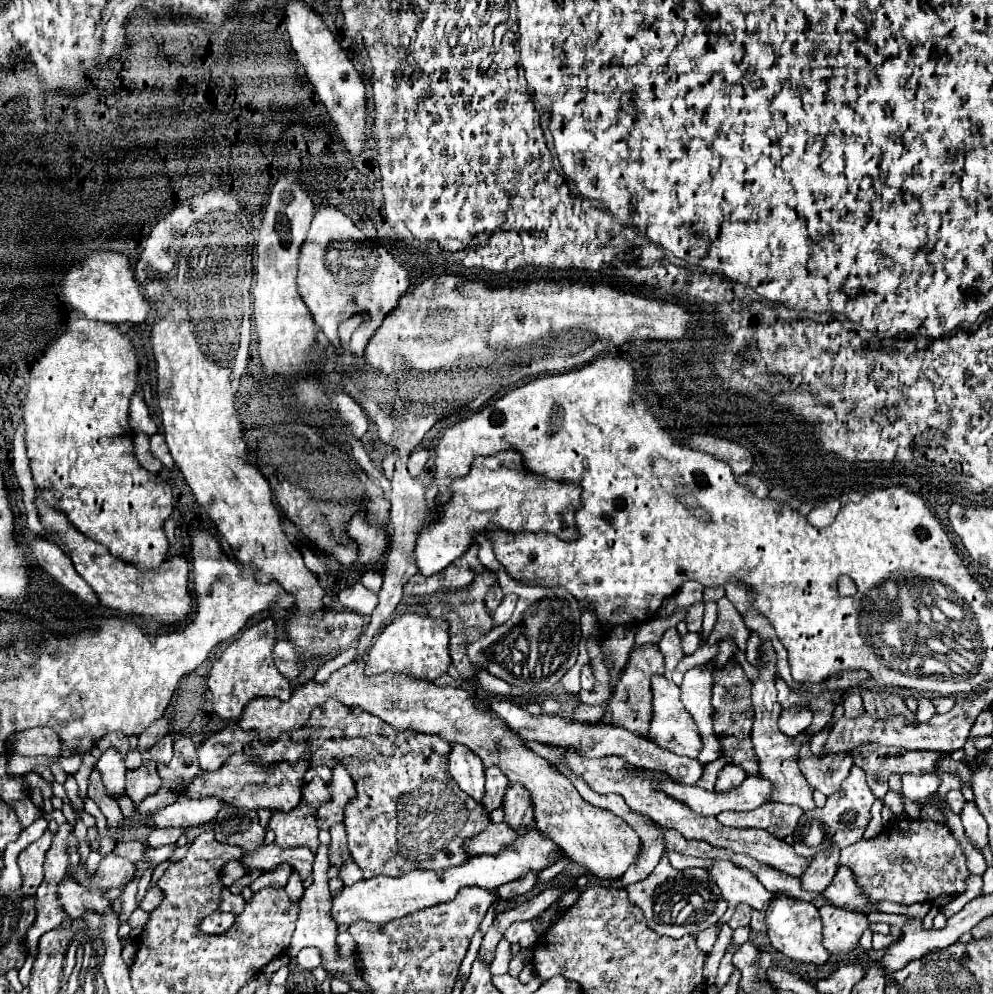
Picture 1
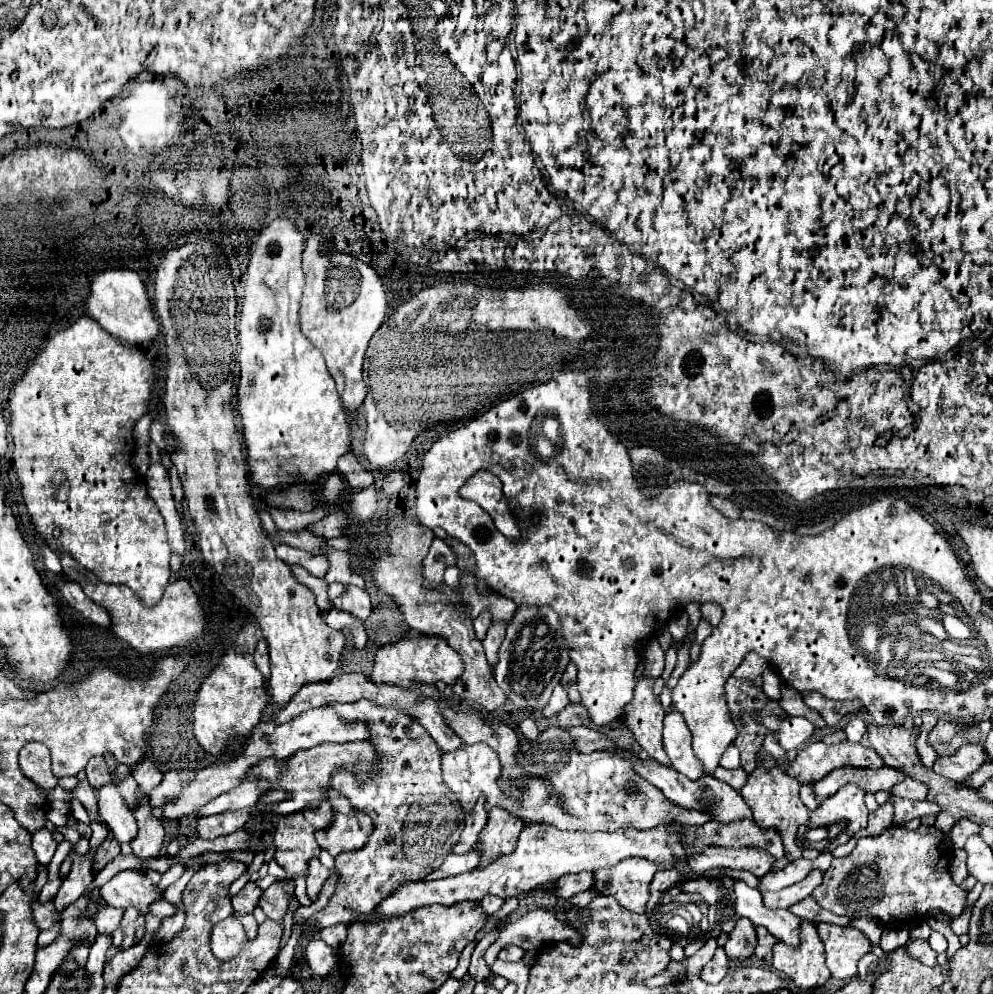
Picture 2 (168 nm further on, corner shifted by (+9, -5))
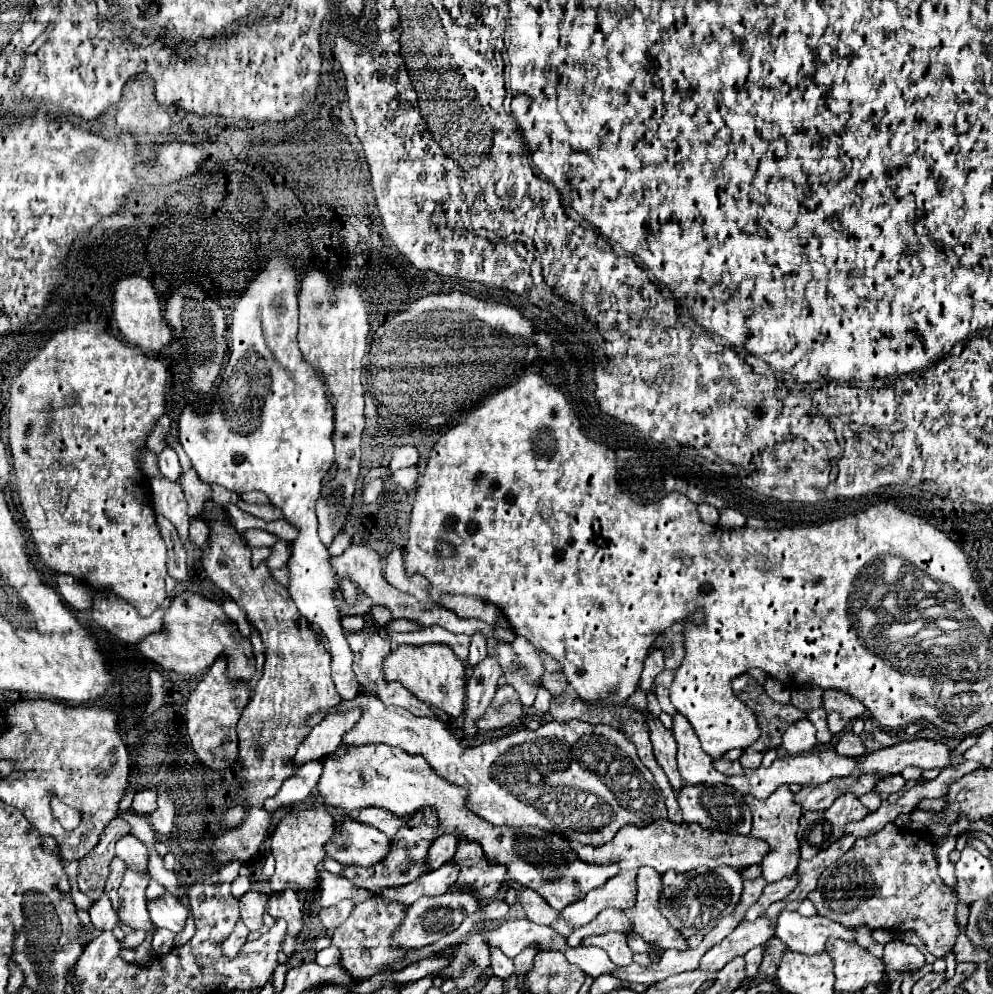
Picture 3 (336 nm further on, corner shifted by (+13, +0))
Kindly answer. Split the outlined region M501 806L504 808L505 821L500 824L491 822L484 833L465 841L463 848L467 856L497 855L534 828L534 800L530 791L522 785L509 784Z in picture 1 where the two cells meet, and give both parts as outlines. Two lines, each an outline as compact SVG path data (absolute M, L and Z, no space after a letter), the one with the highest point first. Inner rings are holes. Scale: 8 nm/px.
M509 784L501 806L510 828L534 828L534 800L528 789L520 784Z
M506 822L500 824L490 823L484 833L479 833L471 837L463 848L467 851L467 856L474 857L478 855L497 855L503 851L506 846L510 846L517 841L520 836L526 835L532 828L510 828Z

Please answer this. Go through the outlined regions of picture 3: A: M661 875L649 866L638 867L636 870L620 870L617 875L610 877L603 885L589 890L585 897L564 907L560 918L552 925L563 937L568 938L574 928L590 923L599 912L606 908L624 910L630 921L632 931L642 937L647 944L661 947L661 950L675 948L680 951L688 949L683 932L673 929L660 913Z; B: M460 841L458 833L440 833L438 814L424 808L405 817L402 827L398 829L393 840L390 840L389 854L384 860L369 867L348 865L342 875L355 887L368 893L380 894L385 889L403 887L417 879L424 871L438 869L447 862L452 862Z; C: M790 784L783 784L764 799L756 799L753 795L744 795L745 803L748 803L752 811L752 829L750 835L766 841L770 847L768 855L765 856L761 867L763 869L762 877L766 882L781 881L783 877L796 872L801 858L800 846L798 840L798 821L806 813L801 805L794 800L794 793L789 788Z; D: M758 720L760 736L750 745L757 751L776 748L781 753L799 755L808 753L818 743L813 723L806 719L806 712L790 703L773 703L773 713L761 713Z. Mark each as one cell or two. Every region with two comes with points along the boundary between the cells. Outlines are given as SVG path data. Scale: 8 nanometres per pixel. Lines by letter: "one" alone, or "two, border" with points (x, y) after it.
A: two, border (636, 870), (635, 899), (633, 905), (624, 910)
B: two, border (441, 833), (432, 841), (427, 851), (426, 870)
C: one
D: two, border (805, 718), (798, 718), (786, 728), (782, 733), (779, 748)

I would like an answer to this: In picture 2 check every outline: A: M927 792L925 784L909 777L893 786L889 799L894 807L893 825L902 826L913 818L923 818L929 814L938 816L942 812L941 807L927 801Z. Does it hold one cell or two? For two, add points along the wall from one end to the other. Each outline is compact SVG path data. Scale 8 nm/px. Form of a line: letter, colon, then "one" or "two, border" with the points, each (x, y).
A: two, border (891, 795), (908, 799), (925, 799)

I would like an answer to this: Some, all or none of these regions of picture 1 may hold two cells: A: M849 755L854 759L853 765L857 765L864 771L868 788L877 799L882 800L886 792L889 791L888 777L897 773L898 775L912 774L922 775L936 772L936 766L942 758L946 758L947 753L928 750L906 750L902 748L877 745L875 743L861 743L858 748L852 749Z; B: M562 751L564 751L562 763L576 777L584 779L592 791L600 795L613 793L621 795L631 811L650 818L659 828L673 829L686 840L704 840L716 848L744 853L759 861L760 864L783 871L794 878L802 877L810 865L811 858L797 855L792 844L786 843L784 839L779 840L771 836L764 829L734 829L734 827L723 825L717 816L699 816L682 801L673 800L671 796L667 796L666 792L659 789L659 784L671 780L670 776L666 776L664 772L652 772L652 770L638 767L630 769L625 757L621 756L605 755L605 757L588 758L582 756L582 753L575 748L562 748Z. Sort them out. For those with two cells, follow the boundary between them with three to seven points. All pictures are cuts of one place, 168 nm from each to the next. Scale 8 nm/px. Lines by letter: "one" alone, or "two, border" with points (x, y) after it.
A: one
B: one

